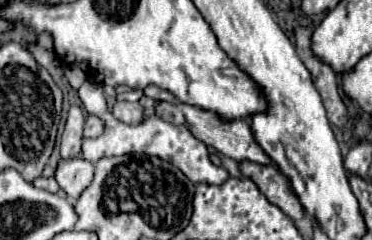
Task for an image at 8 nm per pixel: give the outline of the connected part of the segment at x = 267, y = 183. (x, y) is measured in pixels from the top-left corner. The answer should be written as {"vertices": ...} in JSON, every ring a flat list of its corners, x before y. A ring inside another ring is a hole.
{"vertices":[[243,161,241,173,245,177,253,179,255,185,261,189,261,193,273,205,277,205,285,215,289,215,295,221,305,217,305,209,303,209,301,201,297,201,297,195,293,193,289,179,275,165,257,165,257,163]]}

